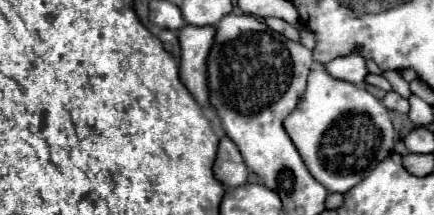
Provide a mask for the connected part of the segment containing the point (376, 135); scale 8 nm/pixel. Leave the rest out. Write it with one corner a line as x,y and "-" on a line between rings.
313,68
309,72
305,96
299,100
297,108
285,118
283,126
293,144
297,146
311,176
317,182
321,182
327,188
327,192
341,192
341,194
359,184
381,160
391,156
397,142
397,132
391,124
389,110
383,106
383,102
353,82
333,78
325,68

